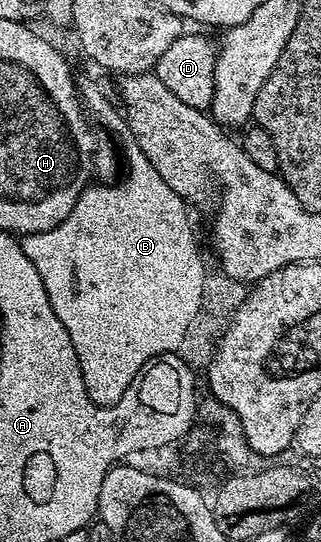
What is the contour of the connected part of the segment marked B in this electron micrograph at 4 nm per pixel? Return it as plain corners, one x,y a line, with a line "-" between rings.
130,139
124,141
123,149
121,145
121,153
125,158
127,174
123,177
123,185
115,185
116,183
88,185
73,207
73,211
57,227
40,233
28,233
21,241
25,255
29,255
33,267
37,267
37,271
45,283
49,303
53,303
53,311
57,311
57,319
61,319
61,323
65,323
65,331
69,331
75,354
81,363
81,375
85,375
85,387
89,391
93,403
98,405
118,403
125,395
125,391
131,388
133,379
141,371
141,367
145,367
145,363
149,363
162,353
175,353
180,348
186,332
189,331
190,324
193,323
202,307
204,289
209,276
209,270
203,266
203,257
199,254
199,245
195,242
195,233
191,230
191,221
187,218
188,202
180,197
177,191
173,191
173,187
169,187
169,183
165,183
165,179
161,179
161,175
157,175
153,163
149,163
149,159
145,159
145,151
141,151
141,147
137,147
135,141

